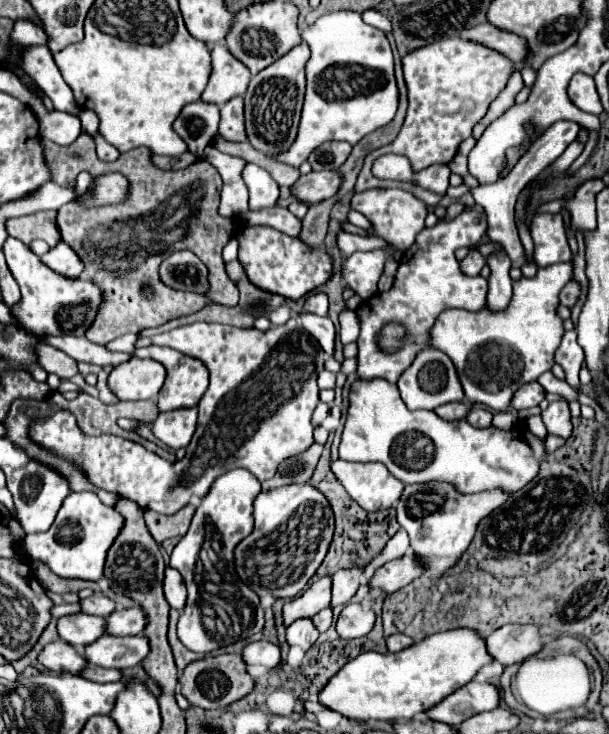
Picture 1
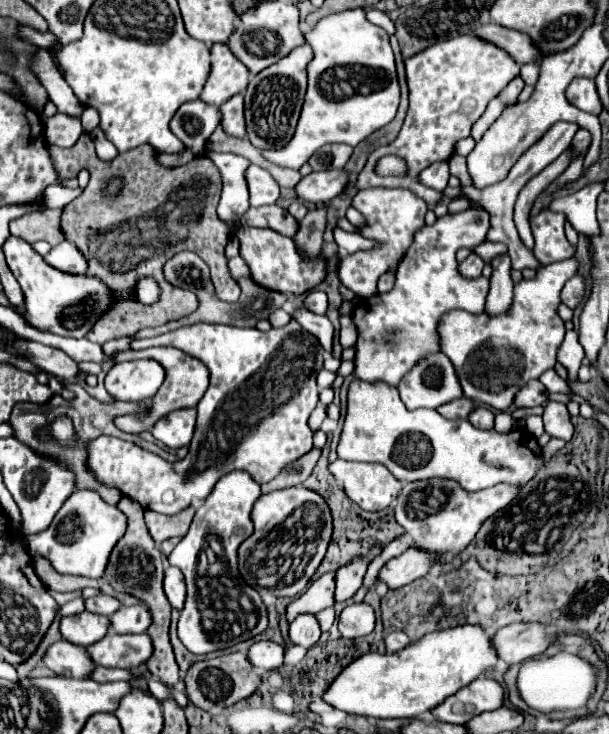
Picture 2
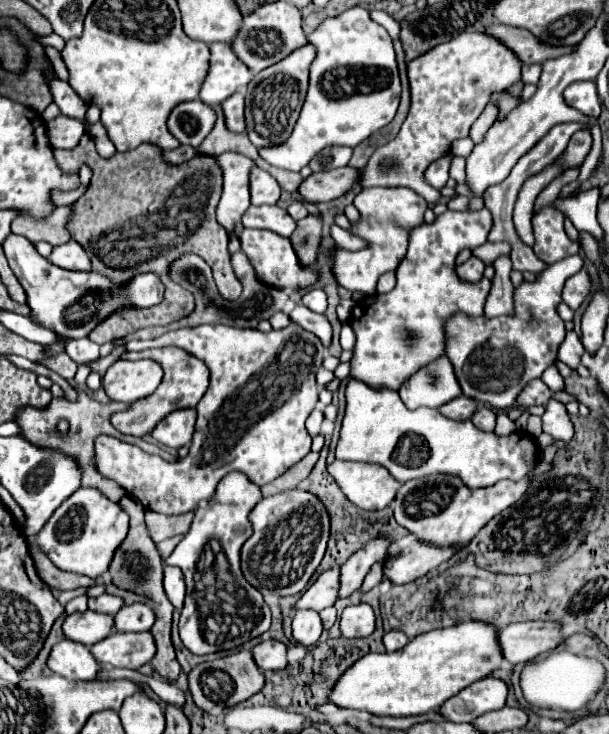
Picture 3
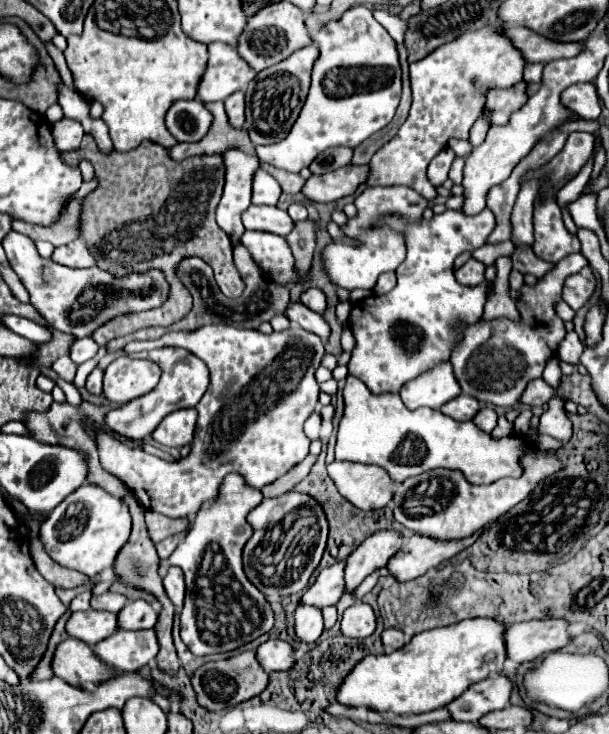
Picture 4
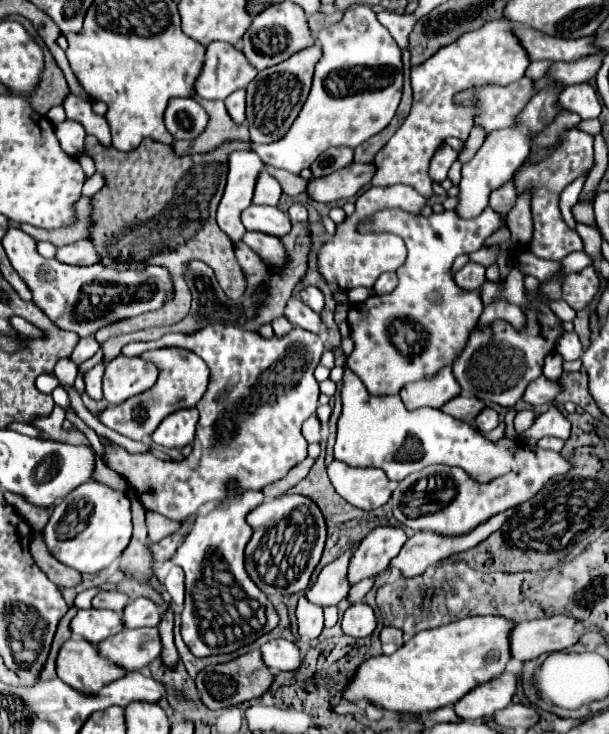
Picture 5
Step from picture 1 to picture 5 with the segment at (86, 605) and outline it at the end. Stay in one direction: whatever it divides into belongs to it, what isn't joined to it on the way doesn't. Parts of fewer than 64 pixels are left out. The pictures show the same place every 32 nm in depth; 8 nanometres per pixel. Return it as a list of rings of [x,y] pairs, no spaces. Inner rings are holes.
[[[100,592],[92,600],[92,608],[106,608],[114,612],[122,612],[124,606],[128,604],[128,596],[122,592]]]

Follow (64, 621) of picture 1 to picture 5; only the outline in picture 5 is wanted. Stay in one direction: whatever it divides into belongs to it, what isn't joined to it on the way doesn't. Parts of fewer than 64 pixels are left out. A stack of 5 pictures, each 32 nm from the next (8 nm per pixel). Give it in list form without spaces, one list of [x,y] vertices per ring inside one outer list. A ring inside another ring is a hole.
[[[78,610],[78,614],[70,622],[70,632],[74,636],[80,636],[88,640],[90,644],[98,644],[106,640],[112,634],[118,634],[122,630],[122,620],[118,612],[112,610]]]

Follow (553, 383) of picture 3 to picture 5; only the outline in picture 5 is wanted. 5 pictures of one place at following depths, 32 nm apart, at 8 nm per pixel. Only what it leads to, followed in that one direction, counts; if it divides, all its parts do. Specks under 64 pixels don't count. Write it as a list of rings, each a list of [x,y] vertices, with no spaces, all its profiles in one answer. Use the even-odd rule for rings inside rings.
[[[552,352],[548,358],[546,358],[546,364],[544,364],[544,376],[550,380],[550,382],[558,382],[560,376],[562,376],[562,358]]]

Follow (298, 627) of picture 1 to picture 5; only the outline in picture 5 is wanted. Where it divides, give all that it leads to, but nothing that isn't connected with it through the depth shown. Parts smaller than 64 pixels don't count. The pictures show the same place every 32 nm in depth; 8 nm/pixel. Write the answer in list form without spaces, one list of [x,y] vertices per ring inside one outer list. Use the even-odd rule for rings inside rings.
[[[300,596],[300,600],[298,600],[296,620],[298,620],[298,634],[308,638],[308,640],[318,638],[322,628],[324,628],[322,608],[316,604],[310,604],[304,596]]]

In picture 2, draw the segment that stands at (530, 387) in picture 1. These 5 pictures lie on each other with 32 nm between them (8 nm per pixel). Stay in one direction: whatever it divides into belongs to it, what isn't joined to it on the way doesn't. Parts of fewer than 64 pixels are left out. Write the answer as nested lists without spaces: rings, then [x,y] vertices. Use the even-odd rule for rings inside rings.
[[[532,380],[532,382],[528,382],[524,388],[520,388],[520,392],[516,394],[514,408],[530,408],[530,406],[540,406],[542,402],[546,402],[546,400],[548,400],[546,396],[548,396],[546,388],[544,388],[538,380]]]

